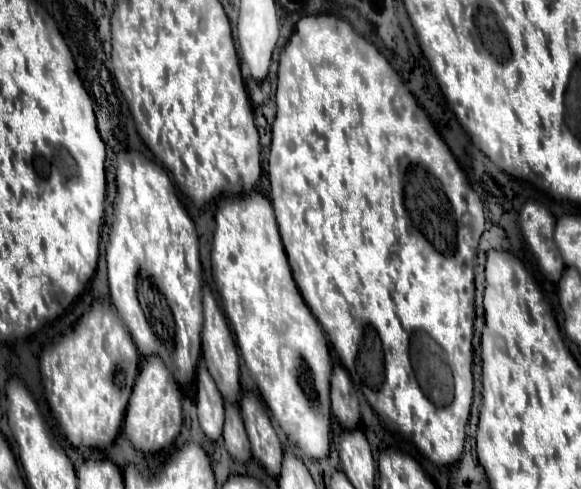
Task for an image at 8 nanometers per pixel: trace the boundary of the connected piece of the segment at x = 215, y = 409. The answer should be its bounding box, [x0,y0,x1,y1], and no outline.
[196,362,224,442]

